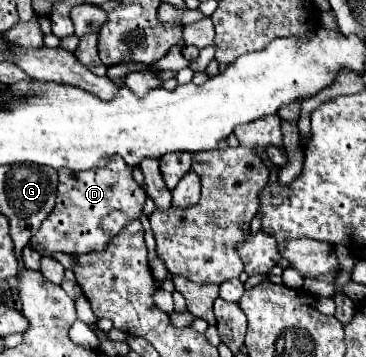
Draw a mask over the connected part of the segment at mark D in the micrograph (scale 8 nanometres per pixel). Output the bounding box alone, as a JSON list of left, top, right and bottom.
[29,156,145,256]

